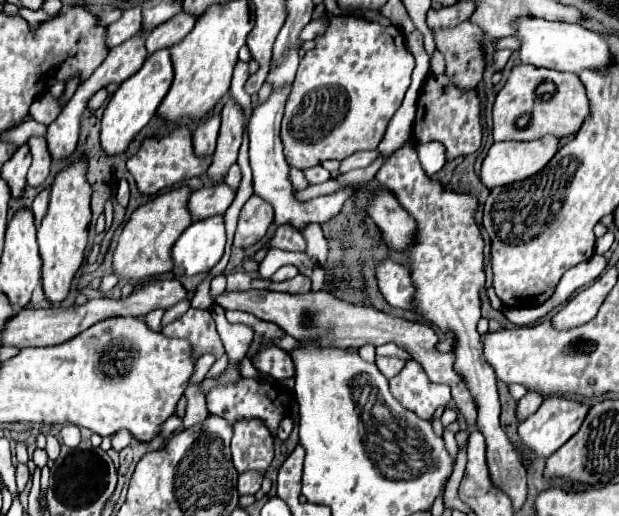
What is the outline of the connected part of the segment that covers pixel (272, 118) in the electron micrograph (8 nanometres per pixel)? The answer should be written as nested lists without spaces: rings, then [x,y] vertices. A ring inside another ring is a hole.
[[[286,88],[286,92],[282,92],[282,96],[270,96],[264,104],[256,106],[248,124],[248,136],[250,136],[250,166],[254,172],[254,194],[262,196],[264,200],[268,200],[274,208],[274,220],[276,224],[292,224],[294,228],[302,228],[308,222],[326,222],[330,218],[334,218],[342,204],[346,202],[346,198],[350,198],[354,194],[352,186],[344,186],[328,196],[318,196],[312,198],[308,202],[298,202],[292,198],[292,184],[288,180],[288,162],[282,154],[282,140],[280,140],[280,122],[282,122],[282,114],[284,114],[284,104],[286,104],[286,96],[288,96],[290,88]]]

